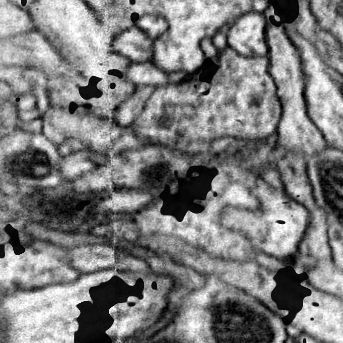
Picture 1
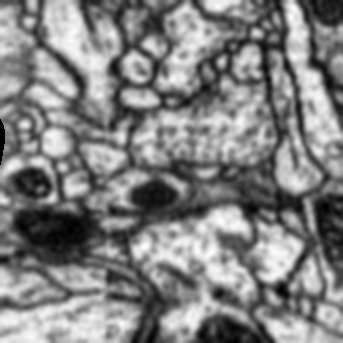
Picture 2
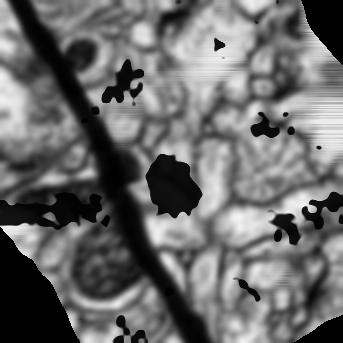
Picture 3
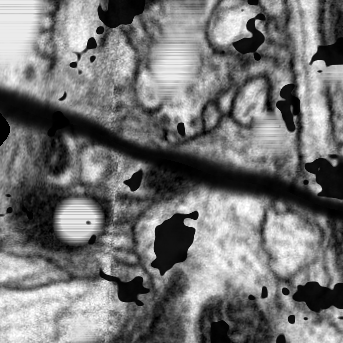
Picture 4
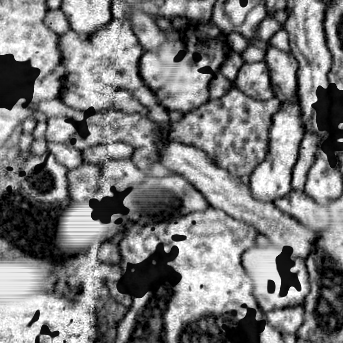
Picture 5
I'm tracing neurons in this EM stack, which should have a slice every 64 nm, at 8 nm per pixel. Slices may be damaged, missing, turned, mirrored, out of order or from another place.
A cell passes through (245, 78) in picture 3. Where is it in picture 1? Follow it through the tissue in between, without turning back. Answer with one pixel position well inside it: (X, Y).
(133, 44)

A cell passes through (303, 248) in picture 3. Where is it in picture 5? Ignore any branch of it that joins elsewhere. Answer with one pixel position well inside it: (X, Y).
(310, 143)

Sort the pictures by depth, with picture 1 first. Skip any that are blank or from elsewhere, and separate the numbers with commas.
1, 2, 4, 5, 3

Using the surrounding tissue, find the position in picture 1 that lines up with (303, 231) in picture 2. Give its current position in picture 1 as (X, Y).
(310, 202)

